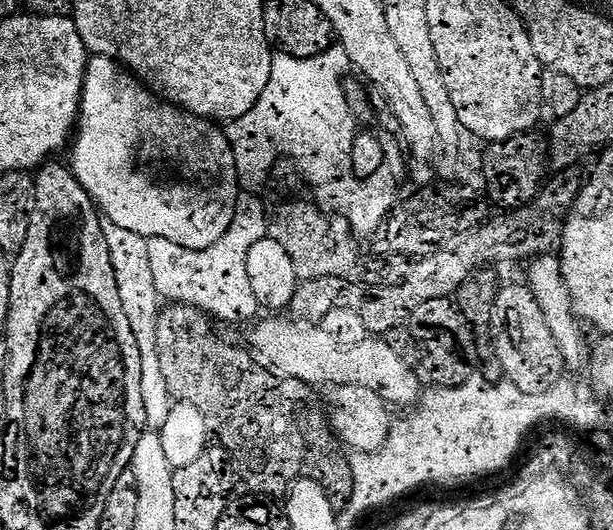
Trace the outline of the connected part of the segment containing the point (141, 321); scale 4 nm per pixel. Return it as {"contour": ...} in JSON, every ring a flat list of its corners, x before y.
{"contour":[[123,229,107,236,109,255,116,275,117,291,120,293,121,309,127,316,128,325,132,328,133,338,136,339,140,351,141,371,145,382,156,381,159,378,159,365,156,349,154,348,154,294,157,289,148,257,148,239,134,232]]}

